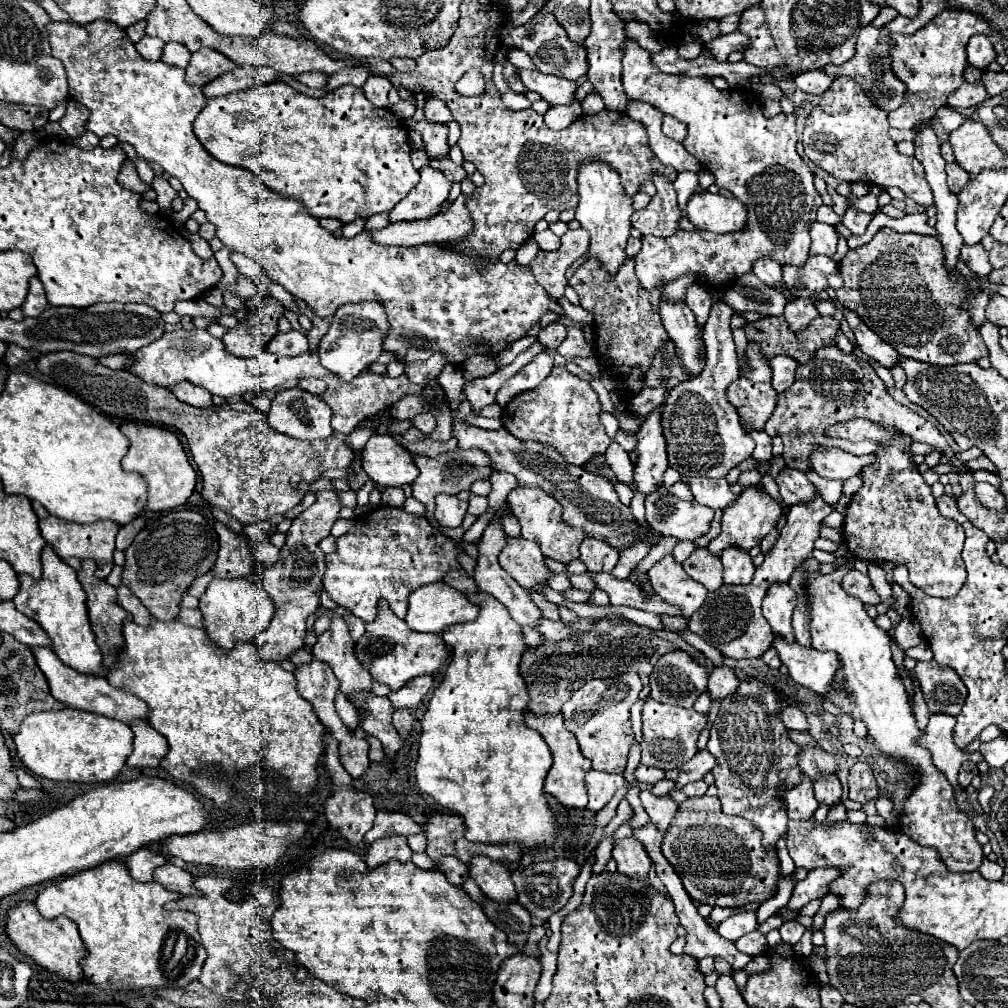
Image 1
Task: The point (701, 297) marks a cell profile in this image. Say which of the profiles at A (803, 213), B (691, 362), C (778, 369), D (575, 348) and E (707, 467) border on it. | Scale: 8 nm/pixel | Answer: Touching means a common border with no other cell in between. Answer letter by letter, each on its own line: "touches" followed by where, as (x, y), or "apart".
A: touches (706, 288)
B: touches (693, 313)
C: apart
D: apart
E: touches (708, 313)

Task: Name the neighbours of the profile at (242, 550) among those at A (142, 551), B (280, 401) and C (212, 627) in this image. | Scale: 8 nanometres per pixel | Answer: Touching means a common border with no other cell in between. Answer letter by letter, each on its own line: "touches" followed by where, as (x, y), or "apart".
A: touches (218, 545)
B: apart
C: touches (232, 578)

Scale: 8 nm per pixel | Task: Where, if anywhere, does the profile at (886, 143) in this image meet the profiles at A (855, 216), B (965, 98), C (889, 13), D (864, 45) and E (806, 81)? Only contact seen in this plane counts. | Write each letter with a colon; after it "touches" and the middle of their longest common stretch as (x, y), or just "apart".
A: apart
B: apart
C: apart
D: touches (863, 91)
E: touches (828, 87)

